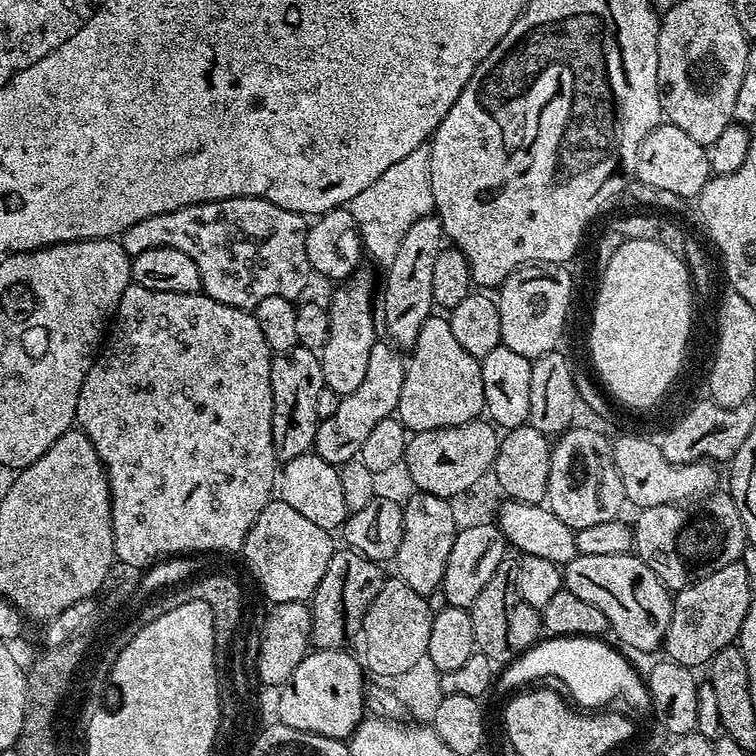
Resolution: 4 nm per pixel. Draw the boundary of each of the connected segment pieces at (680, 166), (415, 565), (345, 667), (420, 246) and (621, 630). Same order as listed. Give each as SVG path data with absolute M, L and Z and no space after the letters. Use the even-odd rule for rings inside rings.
M662 122L642 138L642 146L638 146L635 179L646 182L646 186L658 186L658 190L670 190L670 194L695 198L709 178L707 147L694 142L694 138L678 130L678 126Z
M417 491L407 501L403 501L402 546L394 561L395 575L418 594L428 597L439 589L442 574L446 574L446 558L450 558L450 546L454 546L457 528L449 501L443 496Z
M334 648L309 651L308 657L298 662L298 670L279 689L279 723L347 741L366 716L366 672L361 661L350 653Z
M423 216L406 230L406 238L402 238L402 246L398 246L398 255L392 265L387 267L388 278L384 284L384 320L382 316L382 328L388 331L387 339L401 350L411 350L416 347L418 330L433 315L434 305L434 262L438 262L438 254L445 247L446 237L444 227L440 224L439 216Z
M629 554L576 555L563 565L564 588L570 594L578 594L582 602L590 602L606 614L611 635L616 635L628 648L636 652L652 652L661 647L670 626L673 597L664 587L654 570L646 566L639 556Z

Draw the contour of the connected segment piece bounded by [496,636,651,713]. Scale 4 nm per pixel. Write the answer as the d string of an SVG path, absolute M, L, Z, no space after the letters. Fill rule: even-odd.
M561 636L547 637L537 641L518 659L501 669L497 675L496 687L502 692L513 693L516 689L531 685L528 684L538 678L556 678L563 682L572 694L571 699L582 708L594 710L605 707L616 698L620 698L628 707L647 713L651 709L651 700L645 679L636 672L635 668L616 650L597 637Z

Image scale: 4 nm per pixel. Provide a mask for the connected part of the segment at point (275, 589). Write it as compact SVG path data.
M273 499L264 507L264 513L246 534L242 557L253 578L260 583L269 605L311 601L318 590L318 582L322 582L322 574L326 574L326 566L330 566L334 551L332 536L329 529L314 526L314 522L286 506L282 499Z

